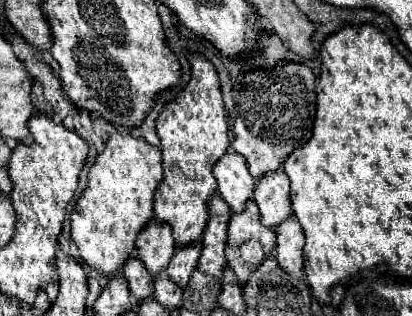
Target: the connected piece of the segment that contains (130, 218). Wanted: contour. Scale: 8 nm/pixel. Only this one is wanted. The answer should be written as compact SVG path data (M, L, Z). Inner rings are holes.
M110 136L106 150L90 168L88 188L78 198L78 210L70 216L72 240L84 264L112 278L130 260L140 230L154 216L154 194L162 182L162 172L160 150L132 136Z

